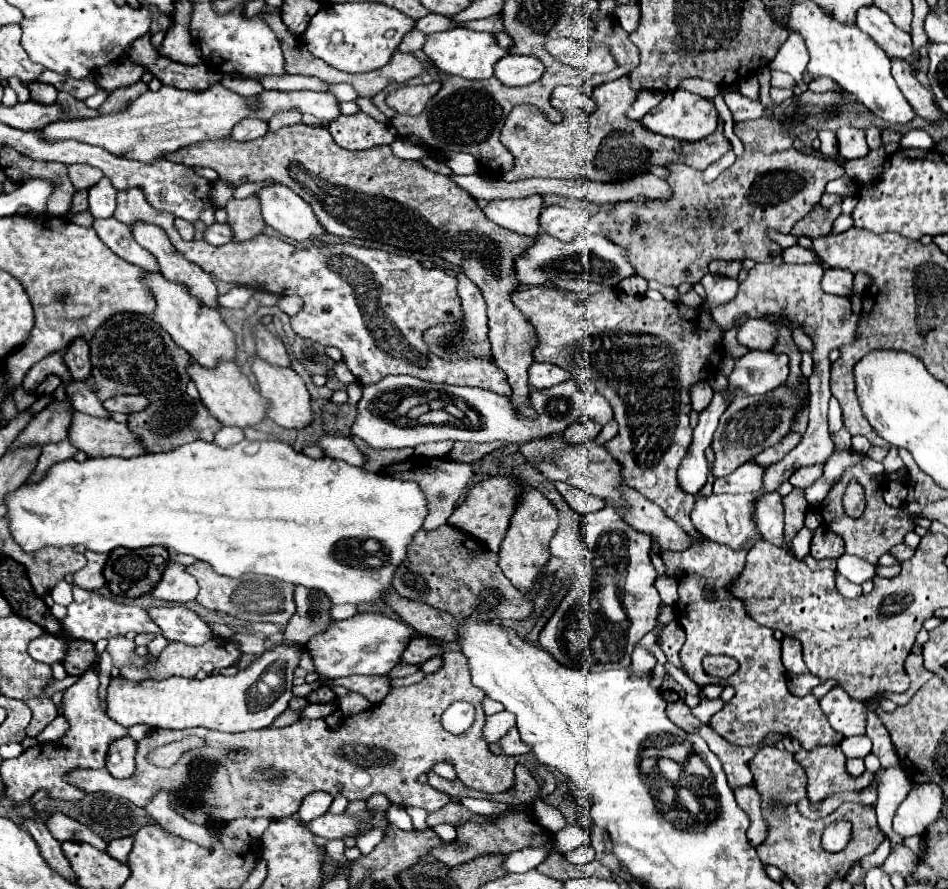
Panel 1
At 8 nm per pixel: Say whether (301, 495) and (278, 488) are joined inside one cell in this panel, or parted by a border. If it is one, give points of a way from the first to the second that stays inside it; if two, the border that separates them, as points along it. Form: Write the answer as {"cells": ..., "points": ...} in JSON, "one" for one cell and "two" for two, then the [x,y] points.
{"cells":"one","points":[[289,500]]}

